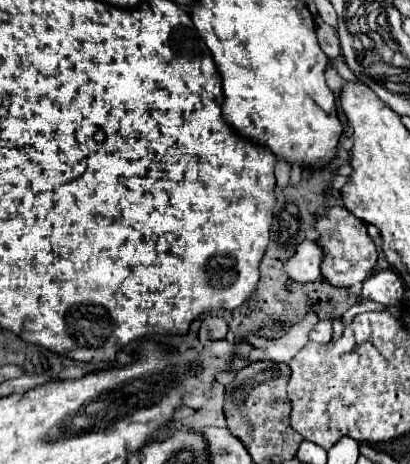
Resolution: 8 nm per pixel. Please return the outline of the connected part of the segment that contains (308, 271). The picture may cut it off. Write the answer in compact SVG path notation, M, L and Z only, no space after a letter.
M303 240L293 258L285 262L285 272L297 282L313 282L321 278L321 262L323 262L323 248L313 240Z

